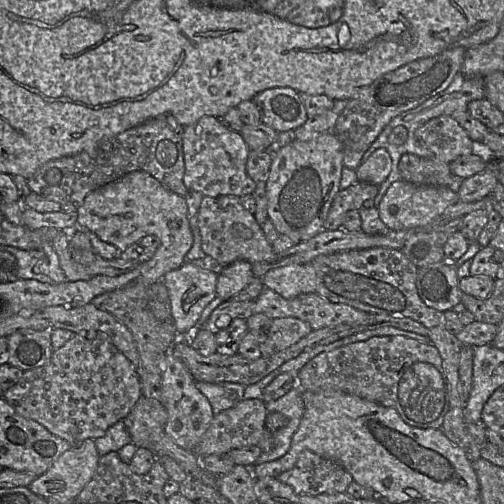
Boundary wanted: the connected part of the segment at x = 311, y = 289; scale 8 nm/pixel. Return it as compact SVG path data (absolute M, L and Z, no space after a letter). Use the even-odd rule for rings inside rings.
M311 262L272 269L261 279L264 288L270 288L286 299L316 292L316 270Z

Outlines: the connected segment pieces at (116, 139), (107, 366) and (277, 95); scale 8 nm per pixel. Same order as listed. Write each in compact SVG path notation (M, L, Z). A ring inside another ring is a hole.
M158 116L98 143L94 151L51 160L28 178L31 191L57 202L63 212L77 211L92 191L105 186L128 173L145 171L170 191L185 197L190 190L184 184L184 126L168 116Z
M78 333L62 347L53 351L42 366L24 371L20 380L2 397L25 417L32 418L53 434L66 440L71 447L79 447L86 439L103 436L116 422L123 420L142 397L136 367L103 333Z
M289 87L264 90L251 101L259 109L262 122L278 133L292 133L308 119L299 93Z

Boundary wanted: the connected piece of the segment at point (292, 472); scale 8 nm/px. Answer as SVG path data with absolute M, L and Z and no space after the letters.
M310 450L302 451L295 466L277 477L290 485L297 494L315 496L319 494L344 493L353 482L352 475L338 462L324 458Z

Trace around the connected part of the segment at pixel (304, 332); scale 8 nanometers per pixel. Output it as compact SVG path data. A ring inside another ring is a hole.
M283 317L273 319L268 331L275 350L280 351L296 344L313 331L311 325L299 318Z

